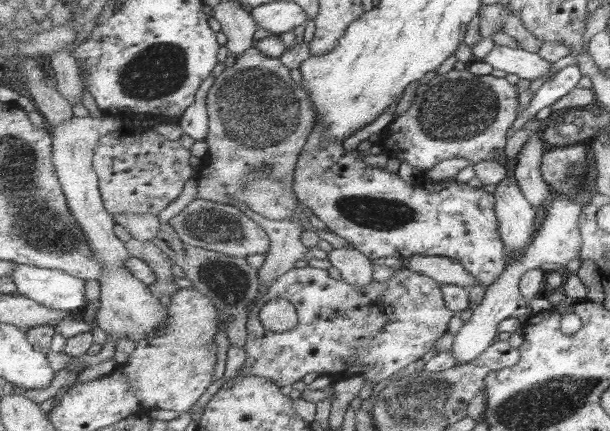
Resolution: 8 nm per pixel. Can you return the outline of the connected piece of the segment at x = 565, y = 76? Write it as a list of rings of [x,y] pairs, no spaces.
[[[578,64],[564,67],[564,69],[550,75],[532,95],[529,106],[518,114],[518,119],[514,121],[511,128],[513,133],[528,124],[530,118],[535,118],[540,109],[551,107],[554,103],[560,101],[562,97],[574,91],[576,85],[580,83],[582,75],[583,72]]]

